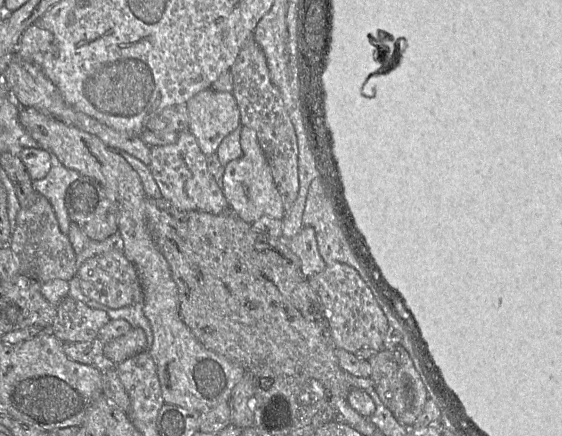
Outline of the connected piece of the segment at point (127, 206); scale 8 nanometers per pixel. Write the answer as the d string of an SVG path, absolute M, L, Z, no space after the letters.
M21 107L18 118L20 124L40 145L38 148L56 155L65 167L97 180L116 198L118 232L124 243L124 255L135 266L142 286L143 312L153 333L153 343L147 351L156 365L164 402L198 412L222 402L229 402L232 390L241 380L245 369L205 348L181 320L177 285L172 278L168 262L146 228L147 196L138 173L122 156L113 151L113 147L109 147L93 134L69 126L32 107Z

